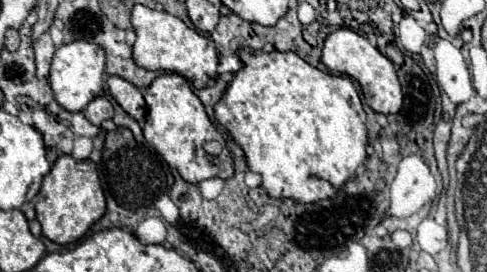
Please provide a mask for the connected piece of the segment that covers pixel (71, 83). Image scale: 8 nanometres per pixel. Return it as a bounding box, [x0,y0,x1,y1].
[49,40,105,112]

